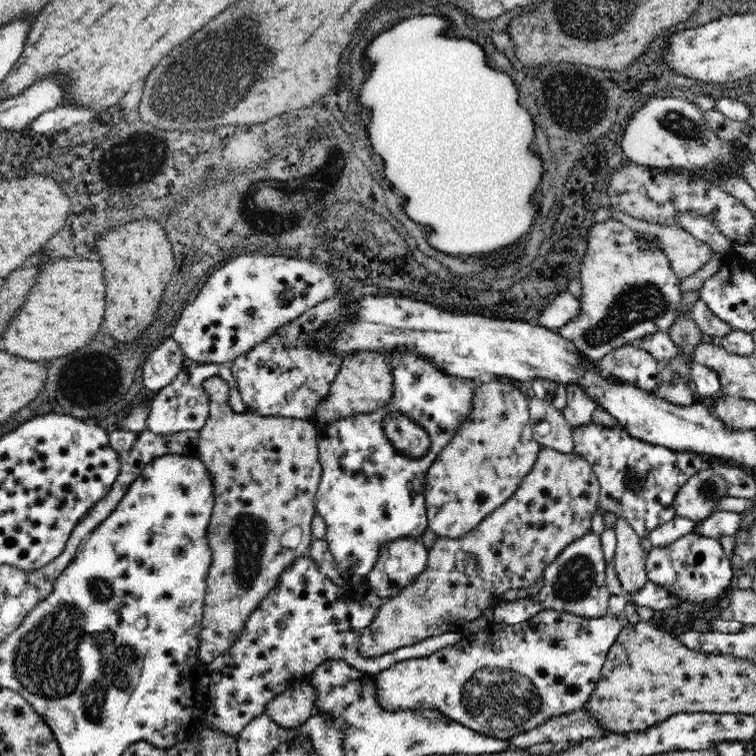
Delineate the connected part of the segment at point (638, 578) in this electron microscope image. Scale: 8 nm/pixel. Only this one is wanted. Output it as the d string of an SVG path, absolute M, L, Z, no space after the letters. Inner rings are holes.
M618 520L616 524L616 538L618 538L618 548L616 548L616 558L614 558L614 570L622 582L624 594L632 598L638 590L644 588L648 580L646 572L646 560L648 552L642 548L642 538L634 534L634 530Z

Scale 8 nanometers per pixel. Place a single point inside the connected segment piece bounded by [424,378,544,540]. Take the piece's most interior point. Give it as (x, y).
(495, 450)

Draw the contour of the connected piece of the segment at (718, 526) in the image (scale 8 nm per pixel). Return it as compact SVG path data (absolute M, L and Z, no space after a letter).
M718 510L716 514L712 514L710 518L706 518L704 522L696 522L694 528L690 530L690 536L696 538L734 538L740 532L740 522L742 516L738 512L726 512L726 510Z

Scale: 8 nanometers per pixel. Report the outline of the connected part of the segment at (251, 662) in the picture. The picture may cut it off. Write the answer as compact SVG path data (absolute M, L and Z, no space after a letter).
M308 556L296 560L284 574L280 574L278 586L260 602L256 612L250 614L236 644L216 658L212 666L206 666L206 672L200 678L200 690L204 694L202 720L206 720L206 726L218 734L238 738L254 718L266 714L266 706L272 698L282 694L288 686L306 680L326 662L344 662L374 676L396 662L428 658L438 650L460 644L464 638L462 632L446 632L398 648L388 656L384 654L380 658L364 660L360 658L360 636L372 624L382 604L382 596L374 592L370 582L362 580L336 586L320 572L314 558Z

